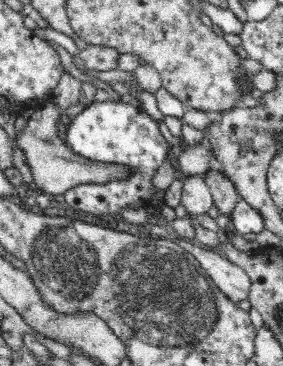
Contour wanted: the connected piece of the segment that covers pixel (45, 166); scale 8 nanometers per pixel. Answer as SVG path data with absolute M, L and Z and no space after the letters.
M45 103L33 110L29 124L19 134L16 133L17 144L25 152L26 162L31 168L37 189L47 195L49 193L57 195L64 194L77 185L130 182L132 177L130 167L86 159L76 155L61 141L57 127L63 113L64 110L54 104Z

